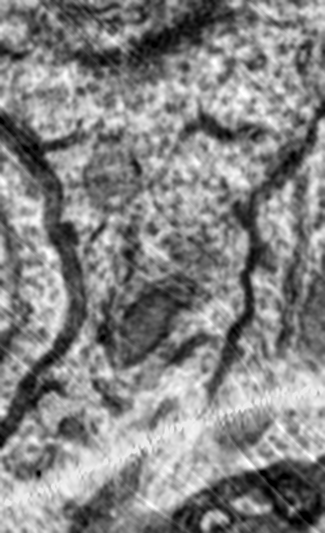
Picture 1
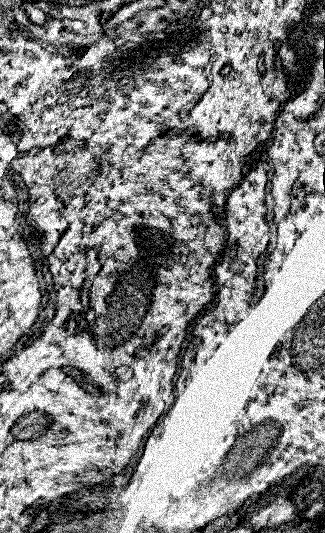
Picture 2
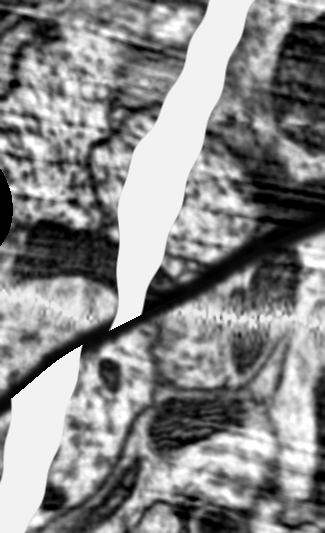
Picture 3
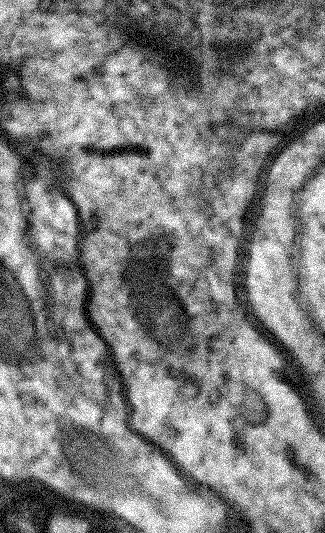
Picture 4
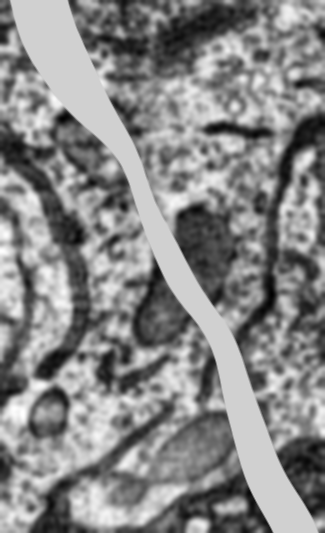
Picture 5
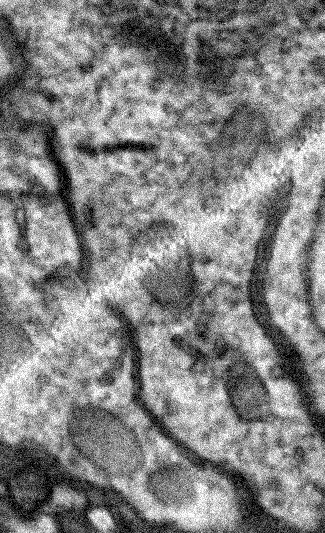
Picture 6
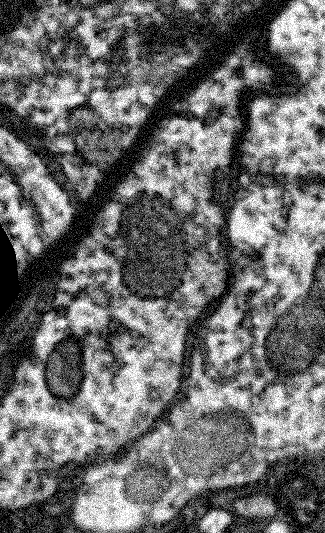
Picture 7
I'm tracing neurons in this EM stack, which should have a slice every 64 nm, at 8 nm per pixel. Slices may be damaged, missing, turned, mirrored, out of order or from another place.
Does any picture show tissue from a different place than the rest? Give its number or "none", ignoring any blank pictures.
3

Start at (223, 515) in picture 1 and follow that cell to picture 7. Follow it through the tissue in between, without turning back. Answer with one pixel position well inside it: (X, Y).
(212, 524)

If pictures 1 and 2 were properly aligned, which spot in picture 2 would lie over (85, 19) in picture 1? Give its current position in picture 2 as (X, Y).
(70, 12)

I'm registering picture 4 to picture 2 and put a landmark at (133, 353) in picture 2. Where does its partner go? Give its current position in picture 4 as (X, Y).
(174, 372)

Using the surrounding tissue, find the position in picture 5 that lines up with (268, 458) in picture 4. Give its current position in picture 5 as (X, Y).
(28, 471)

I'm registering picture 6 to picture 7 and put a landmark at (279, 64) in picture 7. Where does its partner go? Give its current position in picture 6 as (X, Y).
(16, 89)

